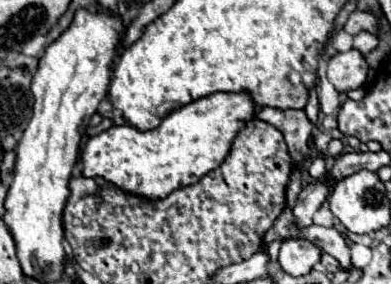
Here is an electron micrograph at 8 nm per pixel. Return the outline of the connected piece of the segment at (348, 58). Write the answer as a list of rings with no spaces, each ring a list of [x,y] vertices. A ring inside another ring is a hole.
[[[356,48],[336,54],[328,62],[328,80],[334,84],[338,92],[348,92],[360,88],[368,76],[368,62],[364,54]]]

